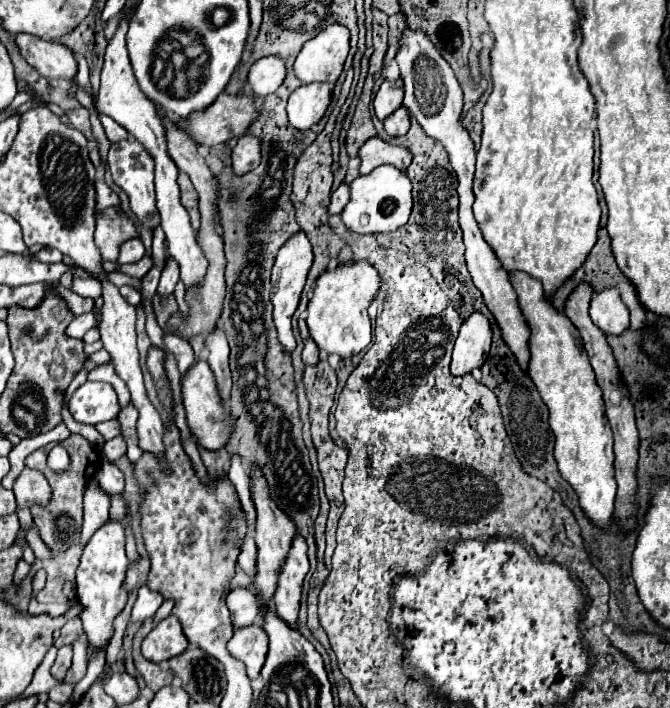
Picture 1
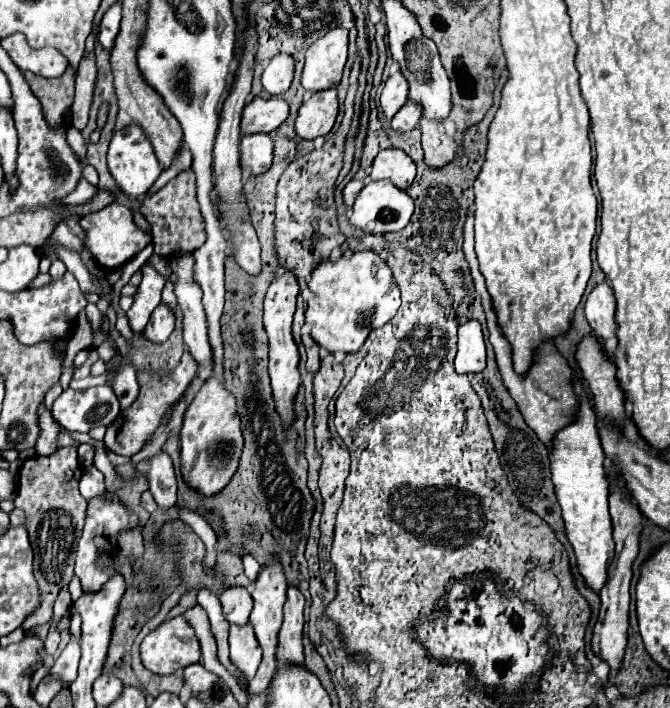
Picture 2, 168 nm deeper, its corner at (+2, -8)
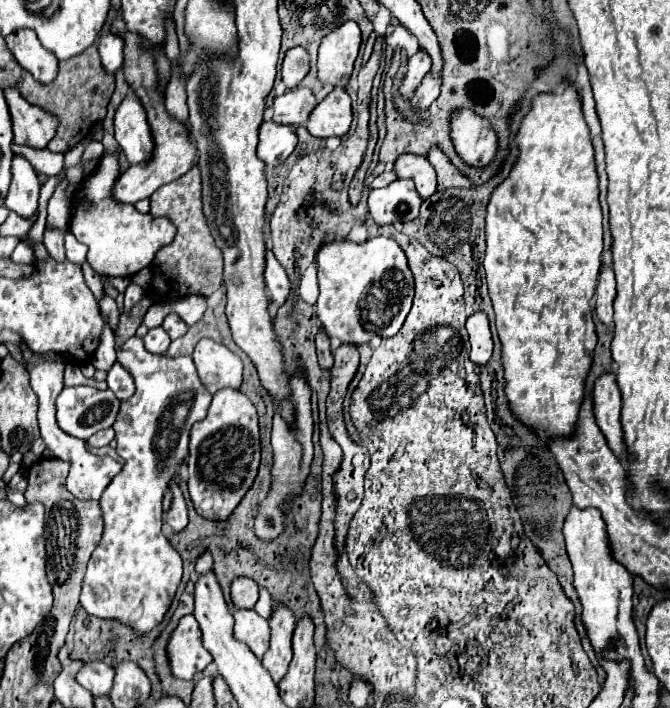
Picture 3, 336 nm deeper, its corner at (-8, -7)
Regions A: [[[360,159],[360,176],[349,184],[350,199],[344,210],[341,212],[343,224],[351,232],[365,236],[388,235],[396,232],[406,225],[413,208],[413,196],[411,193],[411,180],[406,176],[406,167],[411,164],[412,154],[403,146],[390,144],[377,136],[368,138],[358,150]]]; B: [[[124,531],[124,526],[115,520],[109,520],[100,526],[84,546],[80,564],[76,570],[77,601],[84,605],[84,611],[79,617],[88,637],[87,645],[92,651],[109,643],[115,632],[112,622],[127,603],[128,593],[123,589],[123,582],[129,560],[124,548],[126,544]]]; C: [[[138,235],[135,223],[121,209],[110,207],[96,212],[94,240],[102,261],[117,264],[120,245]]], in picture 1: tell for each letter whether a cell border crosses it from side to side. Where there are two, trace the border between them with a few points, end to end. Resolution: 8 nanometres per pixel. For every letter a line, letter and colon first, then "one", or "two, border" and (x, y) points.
A: two, border (404, 171), (391, 164), (382, 164), (361, 175)
B: one
C: one

